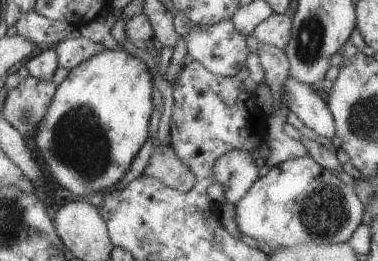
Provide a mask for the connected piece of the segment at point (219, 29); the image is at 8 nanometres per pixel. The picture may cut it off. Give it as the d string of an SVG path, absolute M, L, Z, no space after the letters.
M224 19L215 25L194 25L184 36L188 53L198 61L206 70L222 77L237 76L245 67L250 53L246 46L247 36L236 31L234 21Z

